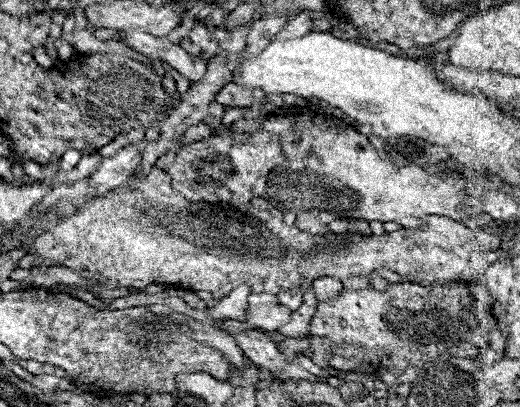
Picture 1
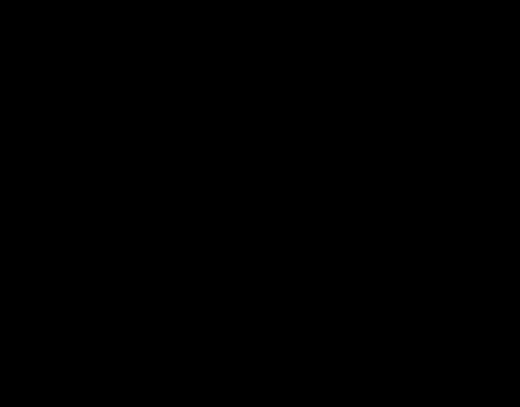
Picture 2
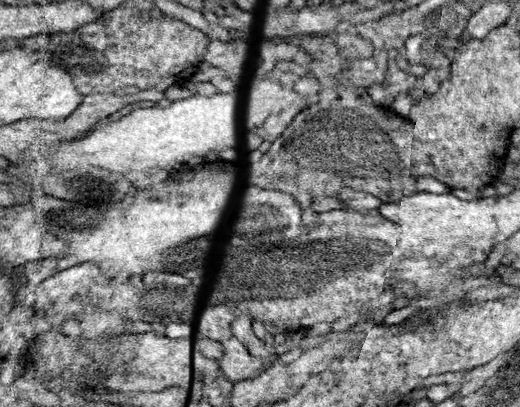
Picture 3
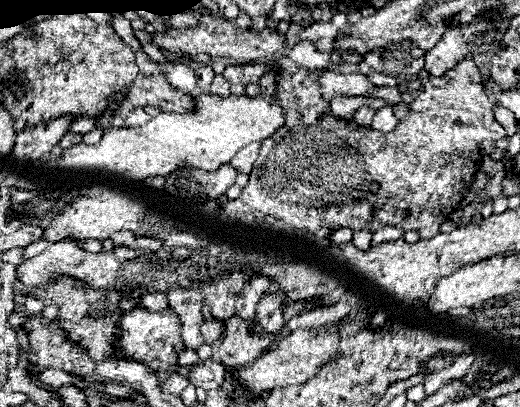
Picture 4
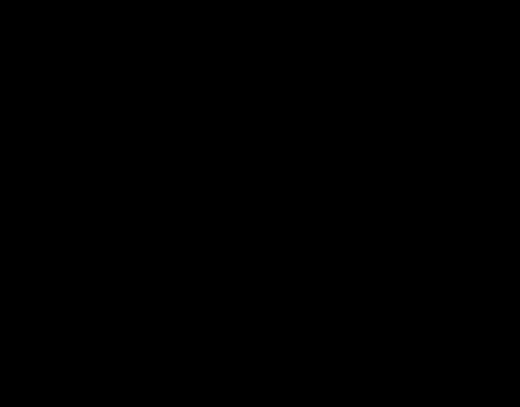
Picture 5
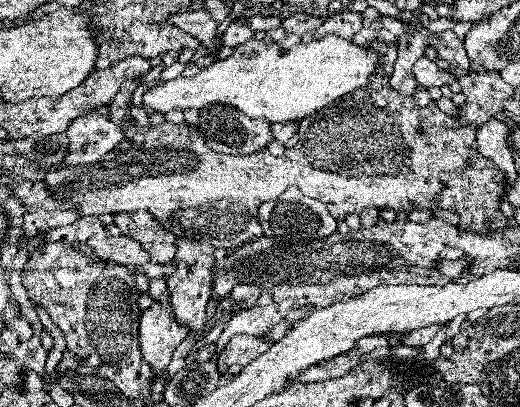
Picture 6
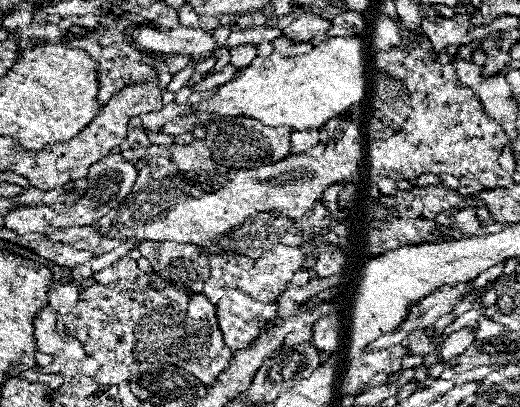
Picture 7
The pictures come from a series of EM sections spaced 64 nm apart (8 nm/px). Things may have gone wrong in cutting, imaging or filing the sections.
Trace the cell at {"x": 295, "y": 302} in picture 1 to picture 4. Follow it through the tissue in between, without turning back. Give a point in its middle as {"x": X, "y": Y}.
{"x": 212, "y": 330}

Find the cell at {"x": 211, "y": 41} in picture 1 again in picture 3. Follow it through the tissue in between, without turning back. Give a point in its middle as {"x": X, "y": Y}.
{"x": 287, "y": 74}

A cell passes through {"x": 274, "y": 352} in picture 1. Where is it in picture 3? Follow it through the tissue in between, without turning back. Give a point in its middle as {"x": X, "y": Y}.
{"x": 247, "y": 396}

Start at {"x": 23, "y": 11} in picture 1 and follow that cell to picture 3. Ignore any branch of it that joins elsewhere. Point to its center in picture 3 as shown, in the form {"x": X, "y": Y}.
{"x": 492, "y": 16}

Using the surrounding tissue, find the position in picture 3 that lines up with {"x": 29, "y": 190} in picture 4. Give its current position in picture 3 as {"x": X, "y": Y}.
{"x": 66, "y": 201}

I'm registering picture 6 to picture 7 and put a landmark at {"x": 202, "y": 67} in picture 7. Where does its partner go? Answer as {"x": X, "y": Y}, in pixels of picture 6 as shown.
{"x": 198, "y": 45}

